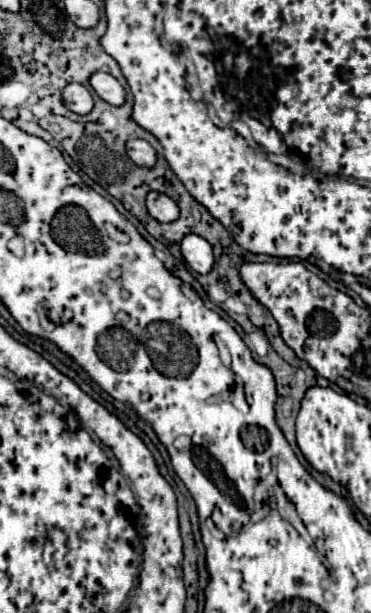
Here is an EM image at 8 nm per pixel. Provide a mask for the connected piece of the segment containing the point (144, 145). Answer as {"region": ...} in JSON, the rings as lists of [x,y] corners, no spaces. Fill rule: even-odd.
{"region":[[[130,139],[126,143],[126,153],[138,167],[152,167],[156,163],[156,151],[144,139]]]}

